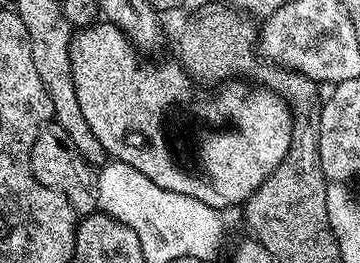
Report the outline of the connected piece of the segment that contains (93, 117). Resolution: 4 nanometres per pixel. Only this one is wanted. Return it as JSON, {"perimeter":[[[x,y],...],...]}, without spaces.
{"perimeter":[[[100,19],[96,24],[89,25],[86,29],[79,29],[71,36],[70,39],[70,62],[72,63],[72,79],[76,83],[76,99],[80,102],[80,111],[84,115],[84,119],[88,122],[88,127],[92,127],[92,135],[96,135],[96,139],[100,139],[100,147],[104,147],[104,151],[113,160],[128,163],[128,167],[136,167],[136,171],[140,171],[142,175],[148,175],[148,179],[152,179],[152,183],[156,183],[158,187],[164,187],[166,191],[176,191],[180,195],[188,195],[192,199],[200,199],[200,203],[208,203],[208,207],[219,211],[227,211],[233,205],[241,206],[247,201],[253,193],[260,187],[260,183],[272,175],[272,171],[281,163],[290,150],[292,141],[292,131],[294,130],[294,116],[290,114],[290,102],[282,98],[279,93],[274,93],[270,89],[264,88],[257,83],[251,83],[246,79],[235,79],[219,84],[213,90],[211,97],[206,97],[202,101],[202,129],[198,129],[194,133],[194,88],[195,82],[189,73],[182,67],[182,62],[177,59],[171,61],[141,61],[139,50],[130,44],[130,41],[120,31],[120,27],[116,27],[105,19]]]}

